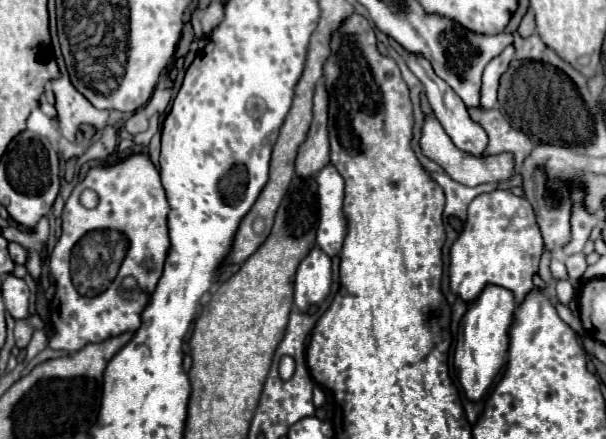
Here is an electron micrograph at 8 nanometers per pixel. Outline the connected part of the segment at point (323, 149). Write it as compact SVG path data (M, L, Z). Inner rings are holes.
M319 80L313 98L313 122L307 140L299 148L295 172L299 176L313 176L317 170L329 164L329 132L327 132L327 108L329 94L325 84Z

